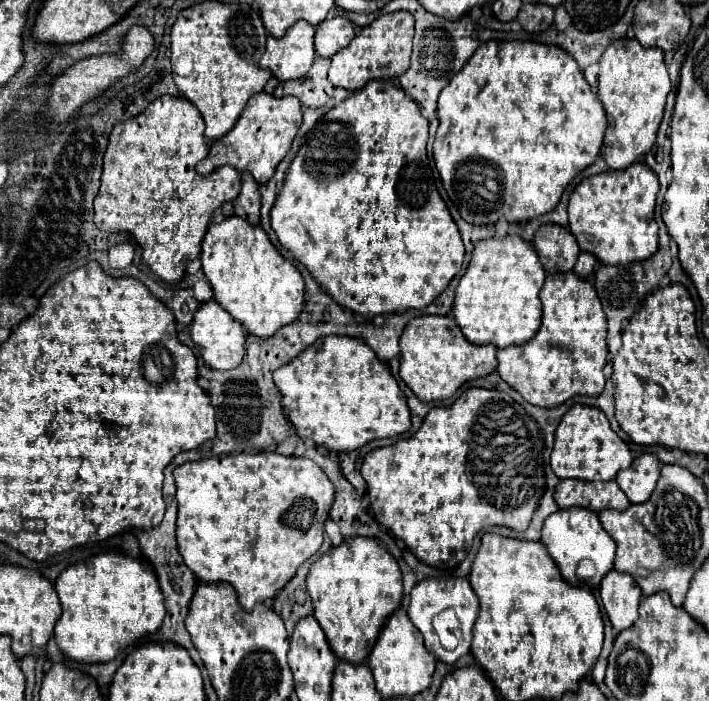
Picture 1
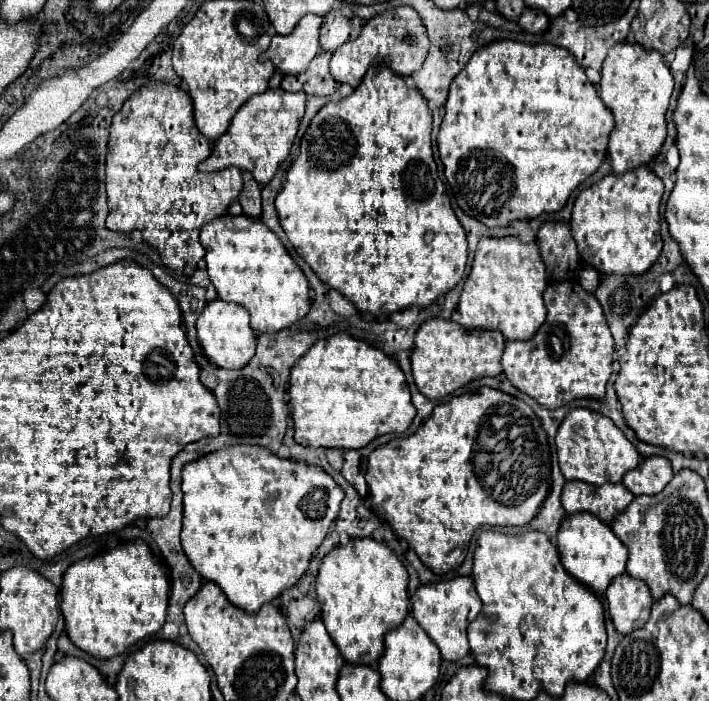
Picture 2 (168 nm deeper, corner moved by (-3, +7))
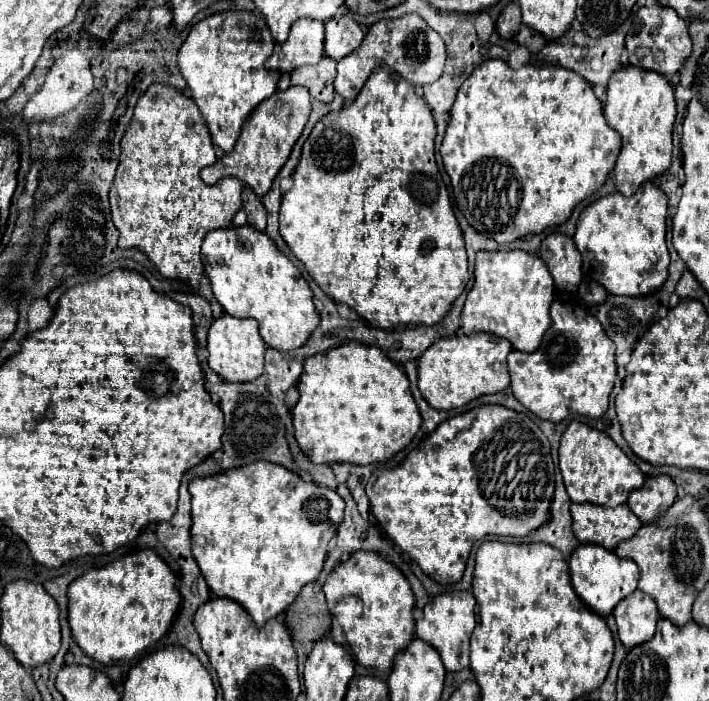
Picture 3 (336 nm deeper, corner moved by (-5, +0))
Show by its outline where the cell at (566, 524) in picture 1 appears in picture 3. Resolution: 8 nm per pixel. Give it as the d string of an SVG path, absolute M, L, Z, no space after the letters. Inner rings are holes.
M593 543L575 547L573 557L569 559L569 573L577 595L599 615L609 615L623 597L631 595L637 589L639 579L639 569L631 559L621 559L613 551L605 551Z

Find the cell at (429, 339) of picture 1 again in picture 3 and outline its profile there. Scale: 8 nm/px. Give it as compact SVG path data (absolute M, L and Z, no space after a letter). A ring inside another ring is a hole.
M491 333L453 335L449 339L439 339L419 357L419 391L433 409L453 409L481 395L499 393L509 385L509 351L511 343Z

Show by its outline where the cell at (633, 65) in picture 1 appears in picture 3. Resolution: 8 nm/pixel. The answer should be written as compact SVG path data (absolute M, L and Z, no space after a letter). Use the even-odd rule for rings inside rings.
M621 65L609 79L607 85L607 101L603 107L607 123L621 135L621 151L613 169L617 191L623 195L633 195L645 181L655 179L671 165L671 133L675 123L675 97L673 87L665 75L657 75L653 71L645 71L643 67L633 65Z

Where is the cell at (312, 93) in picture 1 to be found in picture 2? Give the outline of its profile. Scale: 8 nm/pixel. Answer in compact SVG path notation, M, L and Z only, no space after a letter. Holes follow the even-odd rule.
M319 52L309 68L299 74L287 74L281 82L283 90L305 92L309 96L331 96L337 90L337 82L329 76L331 52Z

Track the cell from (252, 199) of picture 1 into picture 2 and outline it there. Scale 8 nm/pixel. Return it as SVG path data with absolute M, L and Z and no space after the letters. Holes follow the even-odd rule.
M243 172L243 190L239 194L239 204L243 206L243 214L251 218L261 216L261 188L249 172Z

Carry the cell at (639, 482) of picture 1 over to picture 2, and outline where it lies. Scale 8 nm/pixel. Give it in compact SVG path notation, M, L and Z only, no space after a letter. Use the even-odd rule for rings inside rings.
M651 456L651 458L643 458L641 464L627 472L627 476L623 478L623 486L635 494L635 496L653 496L659 494L669 480L673 478L673 470L667 458L661 456Z

